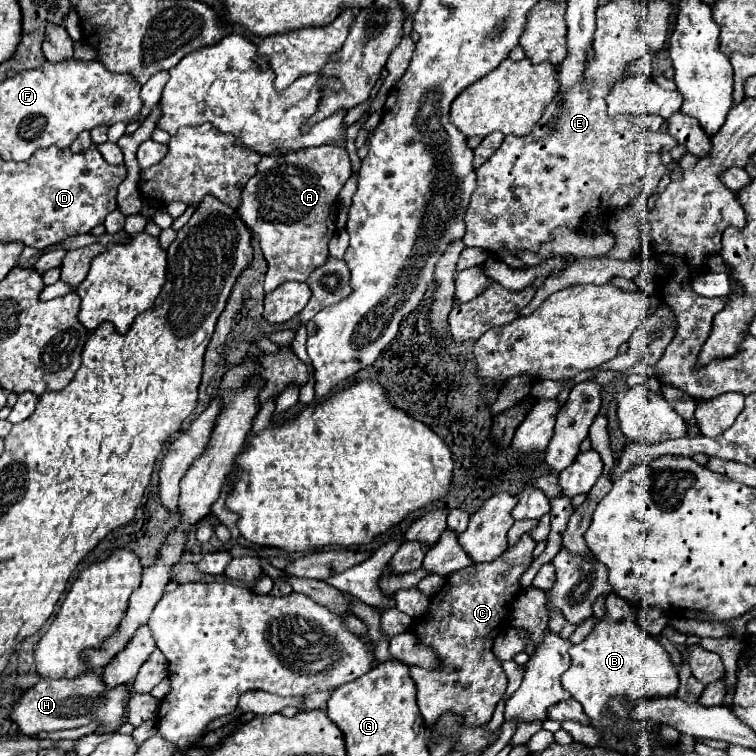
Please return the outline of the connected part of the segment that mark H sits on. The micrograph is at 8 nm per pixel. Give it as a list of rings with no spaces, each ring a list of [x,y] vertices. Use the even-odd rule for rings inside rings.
[[[84,672],[84,676],[76,676],[72,680],[40,680],[14,704],[10,718],[18,724],[20,732],[28,736],[36,736],[38,732],[80,728],[88,726],[90,722],[100,722],[96,734],[108,734],[118,730],[128,720],[128,700],[130,690],[126,684],[108,692],[108,688],[100,684],[100,672]]]

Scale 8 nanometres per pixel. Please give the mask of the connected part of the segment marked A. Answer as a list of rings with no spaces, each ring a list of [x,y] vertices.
[[[318,146],[288,156],[262,156],[256,176],[244,186],[240,216],[252,234],[258,236],[260,248],[268,262],[264,290],[272,292],[288,280],[306,282],[308,274],[326,262],[328,240],[336,232],[338,194],[350,178],[350,158],[346,148]]]

